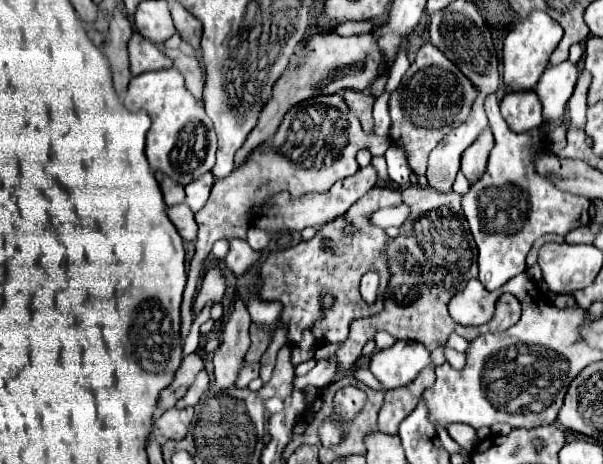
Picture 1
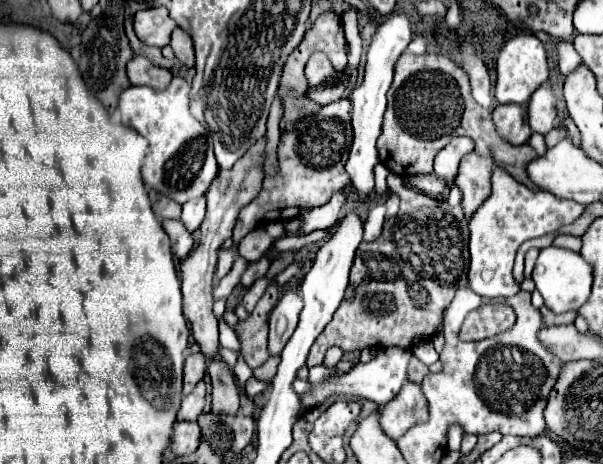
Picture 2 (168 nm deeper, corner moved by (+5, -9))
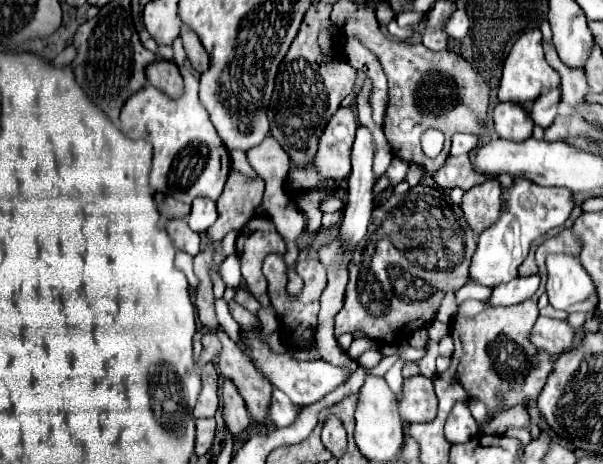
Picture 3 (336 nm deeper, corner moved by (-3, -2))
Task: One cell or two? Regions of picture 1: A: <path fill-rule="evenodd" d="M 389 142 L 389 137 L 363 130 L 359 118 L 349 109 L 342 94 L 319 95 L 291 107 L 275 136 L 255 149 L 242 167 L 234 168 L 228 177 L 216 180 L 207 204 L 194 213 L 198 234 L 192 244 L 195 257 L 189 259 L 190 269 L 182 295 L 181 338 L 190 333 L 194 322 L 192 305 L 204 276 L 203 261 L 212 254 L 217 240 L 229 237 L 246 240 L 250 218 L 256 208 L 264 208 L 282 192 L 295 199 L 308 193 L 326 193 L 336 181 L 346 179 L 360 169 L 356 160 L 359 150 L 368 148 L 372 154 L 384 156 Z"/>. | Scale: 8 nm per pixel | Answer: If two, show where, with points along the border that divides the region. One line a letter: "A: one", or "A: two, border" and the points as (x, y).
A: one

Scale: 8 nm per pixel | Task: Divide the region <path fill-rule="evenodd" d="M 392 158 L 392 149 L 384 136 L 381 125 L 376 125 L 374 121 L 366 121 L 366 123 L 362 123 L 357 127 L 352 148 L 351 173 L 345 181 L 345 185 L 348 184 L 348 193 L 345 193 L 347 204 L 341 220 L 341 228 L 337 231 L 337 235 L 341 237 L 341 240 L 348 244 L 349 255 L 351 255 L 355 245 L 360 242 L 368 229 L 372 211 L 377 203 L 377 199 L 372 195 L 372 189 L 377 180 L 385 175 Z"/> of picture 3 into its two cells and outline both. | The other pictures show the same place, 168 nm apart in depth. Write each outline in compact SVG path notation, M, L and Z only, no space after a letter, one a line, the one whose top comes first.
M366 121L366 123L362 123L362 127L366 127L370 131L374 140L375 150L372 170L374 171L374 176L376 176L376 180L379 180L382 178L382 175L385 175L386 169L388 169L389 163L392 161L392 149L384 136L381 125L376 125L374 121Z
M359 125L357 127L355 140L353 142L352 157L351 157L351 173L349 178L345 181L348 184L348 193L345 193L347 204L341 220L341 228L337 231L337 235L341 237L343 242L348 244L349 255L355 249L355 245L360 242L368 229L370 219L372 218L372 211L377 203L377 199L372 195L373 188L376 184L376 176L372 170L372 162L374 158L374 140L372 135L366 127Z

